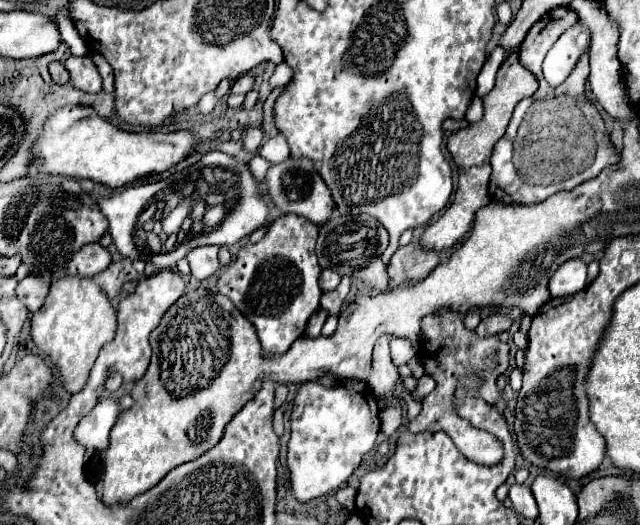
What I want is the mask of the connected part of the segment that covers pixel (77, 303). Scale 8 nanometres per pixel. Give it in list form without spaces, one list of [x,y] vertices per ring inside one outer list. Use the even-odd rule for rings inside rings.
[[[66,275],[52,283],[42,309],[32,315],[32,341],[44,351],[64,377],[66,391],[78,393],[84,389],[90,369],[104,343],[116,331],[116,309],[108,295],[98,287],[94,277]]]

